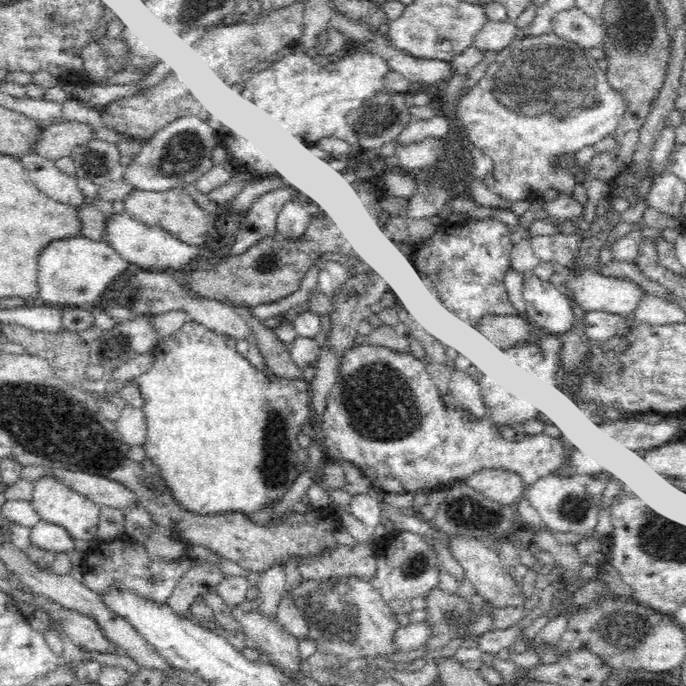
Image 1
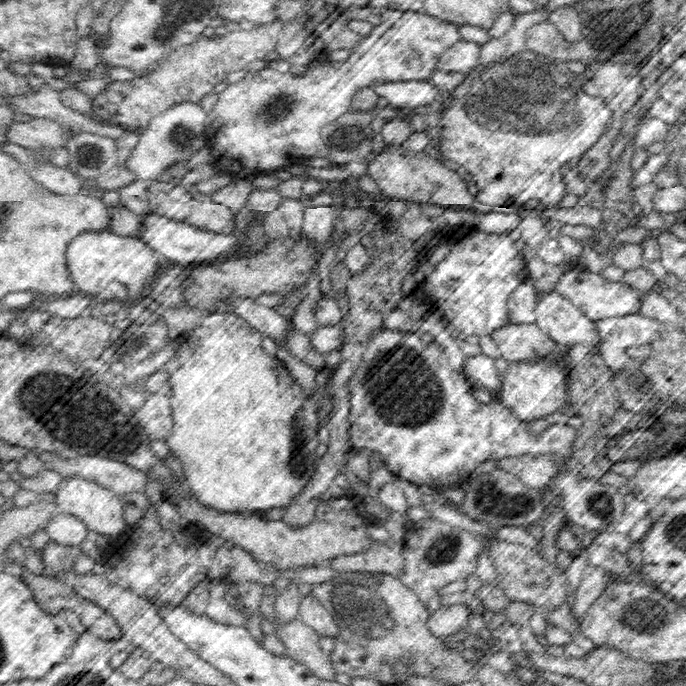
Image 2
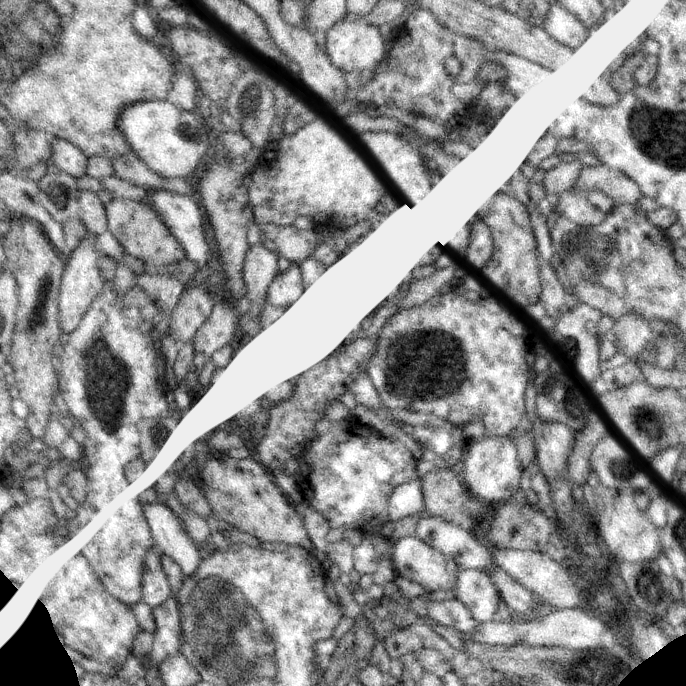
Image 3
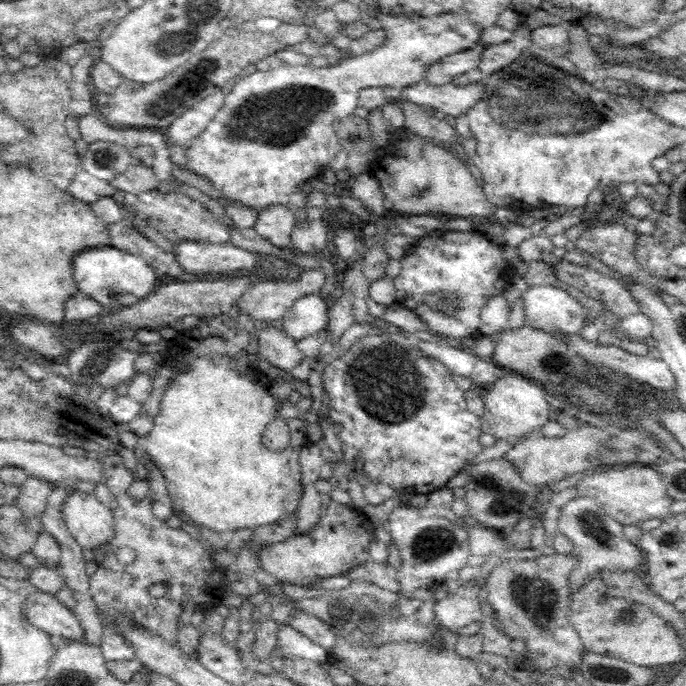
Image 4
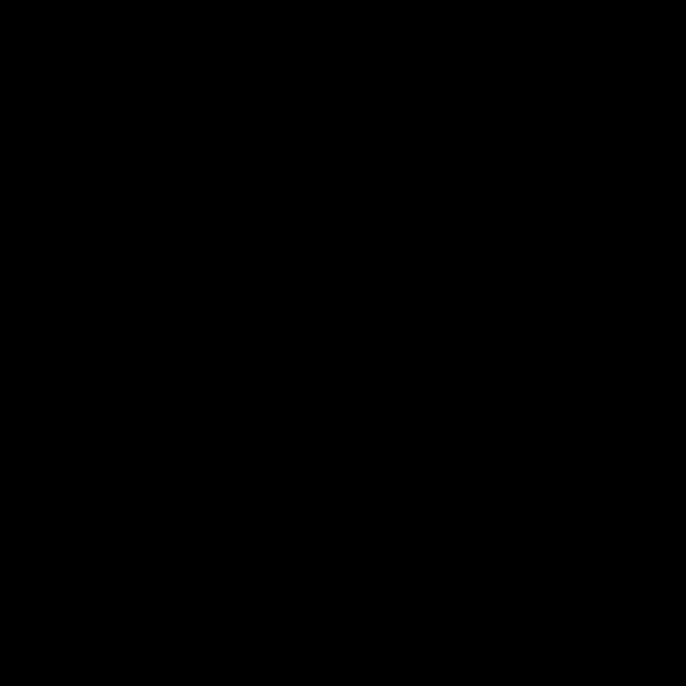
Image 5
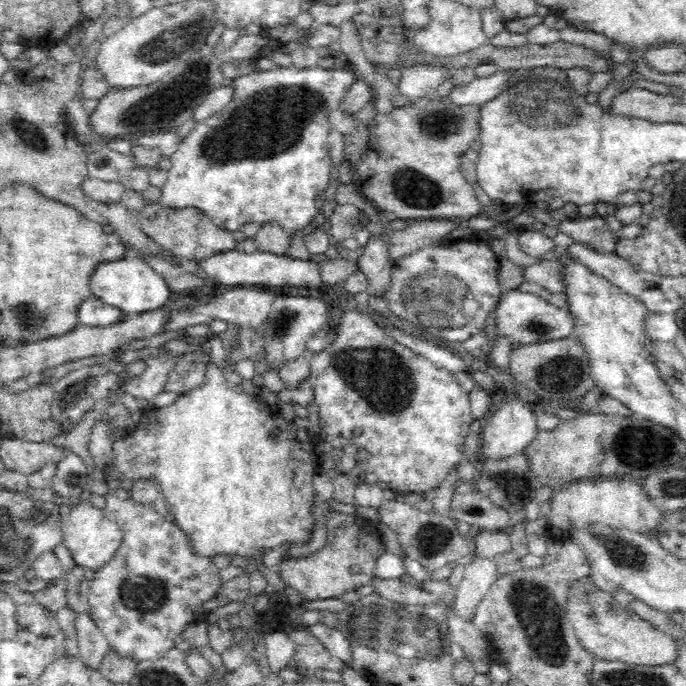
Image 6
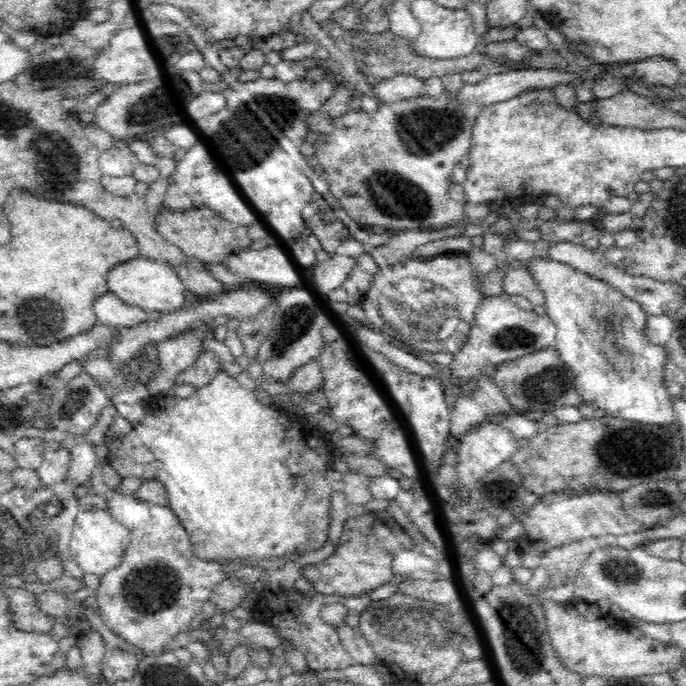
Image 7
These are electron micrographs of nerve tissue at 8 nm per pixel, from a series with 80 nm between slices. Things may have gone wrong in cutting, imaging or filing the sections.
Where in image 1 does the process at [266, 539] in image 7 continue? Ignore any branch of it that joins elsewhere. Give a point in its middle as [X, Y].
[225, 435]

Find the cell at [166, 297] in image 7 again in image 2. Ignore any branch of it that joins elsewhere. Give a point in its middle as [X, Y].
[102, 264]

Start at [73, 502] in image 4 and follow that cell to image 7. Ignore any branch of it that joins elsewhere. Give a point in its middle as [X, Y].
[98, 544]

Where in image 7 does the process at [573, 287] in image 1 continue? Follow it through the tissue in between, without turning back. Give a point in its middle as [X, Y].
[501, 333]

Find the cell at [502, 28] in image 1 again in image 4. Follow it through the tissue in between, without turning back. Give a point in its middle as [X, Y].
[442, 73]

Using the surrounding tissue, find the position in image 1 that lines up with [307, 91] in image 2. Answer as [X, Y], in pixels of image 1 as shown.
[333, 74]

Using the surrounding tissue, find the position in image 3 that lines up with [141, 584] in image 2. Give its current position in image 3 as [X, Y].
[436, 40]

